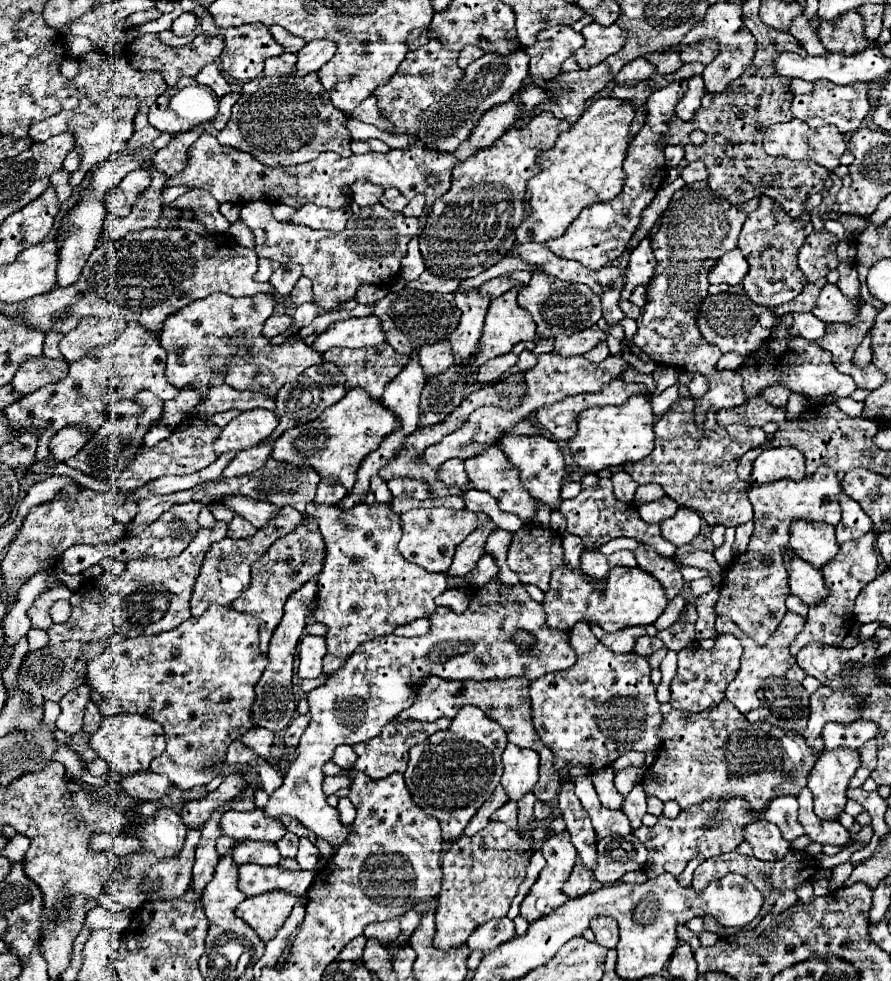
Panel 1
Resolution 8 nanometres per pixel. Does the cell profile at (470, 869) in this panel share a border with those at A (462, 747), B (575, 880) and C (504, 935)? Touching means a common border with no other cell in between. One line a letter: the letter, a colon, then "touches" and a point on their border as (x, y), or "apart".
A: touches (454, 840)
B: apart
C: touches (481, 925)

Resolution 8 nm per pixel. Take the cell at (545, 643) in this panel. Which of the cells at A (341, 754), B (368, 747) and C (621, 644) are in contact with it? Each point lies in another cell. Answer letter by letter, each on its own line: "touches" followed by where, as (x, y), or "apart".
A: touches (336, 747)
B: touches (376, 735)
C: apart

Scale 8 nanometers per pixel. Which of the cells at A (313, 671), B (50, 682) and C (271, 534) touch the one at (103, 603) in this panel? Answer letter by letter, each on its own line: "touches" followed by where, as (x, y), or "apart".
A: apart
B: touches (81, 641)
C: touches (200, 573)

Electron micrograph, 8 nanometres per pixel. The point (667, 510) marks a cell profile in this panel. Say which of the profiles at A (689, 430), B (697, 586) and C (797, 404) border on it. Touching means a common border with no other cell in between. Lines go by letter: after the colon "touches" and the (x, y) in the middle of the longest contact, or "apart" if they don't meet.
A: touches (673, 499)
B: apart
C: apart

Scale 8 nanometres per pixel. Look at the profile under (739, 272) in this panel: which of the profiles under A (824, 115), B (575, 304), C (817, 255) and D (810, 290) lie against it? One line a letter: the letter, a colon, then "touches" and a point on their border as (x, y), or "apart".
A: apart
B: apart
C: apart
D: apart

